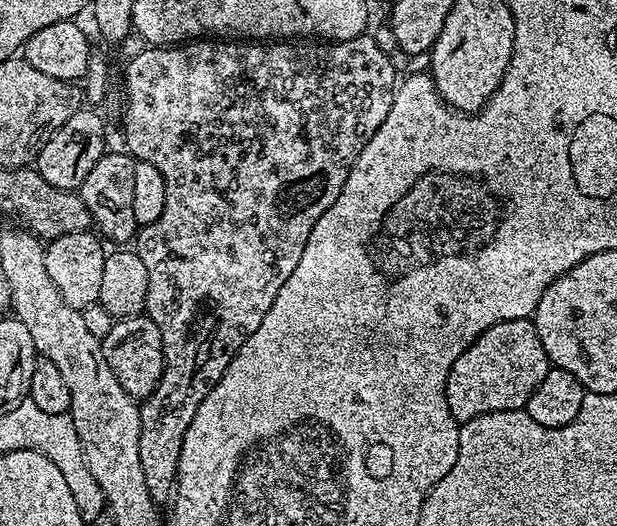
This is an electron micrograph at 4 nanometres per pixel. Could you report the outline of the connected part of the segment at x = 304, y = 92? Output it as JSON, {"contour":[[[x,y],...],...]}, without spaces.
{"contour":[[[365,33],[350,41],[213,41],[201,37],[195,41],[173,45],[171,47],[148,46],[144,53],[127,60],[128,68],[124,71],[124,95],[128,98],[128,112],[124,115],[124,143],[127,154],[133,159],[154,165],[158,173],[162,173],[162,181],[166,181],[166,206],[162,208],[162,217],[150,225],[139,228],[134,240],[134,250],[146,265],[149,277],[148,296],[145,299],[146,314],[158,325],[158,333],[162,337],[164,350],[164,372],[148,399],[139,404],[141,433],[139,434],[139,460],[142,463],[143,476],[150,497],[157,505],[167,504],[173,498],[178,473],[178,457],[182,453],[182,441],[186,437],[186,429],[190,429],[190,421],[194,421],[194,413],[198,413],[198,405],[214,389],[214,385],[226,373],[230,361],[242,349],[242,345],[262,325],[262,317],[270,313],[270,305],[274,305],[274,297],[278,297],[278,289],[286,285],[286,277],[294,273],[302,253],[306,249],[306,241],[310,237],[310,229],[334,205],[338,193],[342,193],[342,185],[346,185],[346,177],[366,141],[378,133],[378,125],[386,121],[386,113],[390,113],[390,105],[396,96],[398,74],[392,68],[393,60],[372,40],[371,34]]]}

